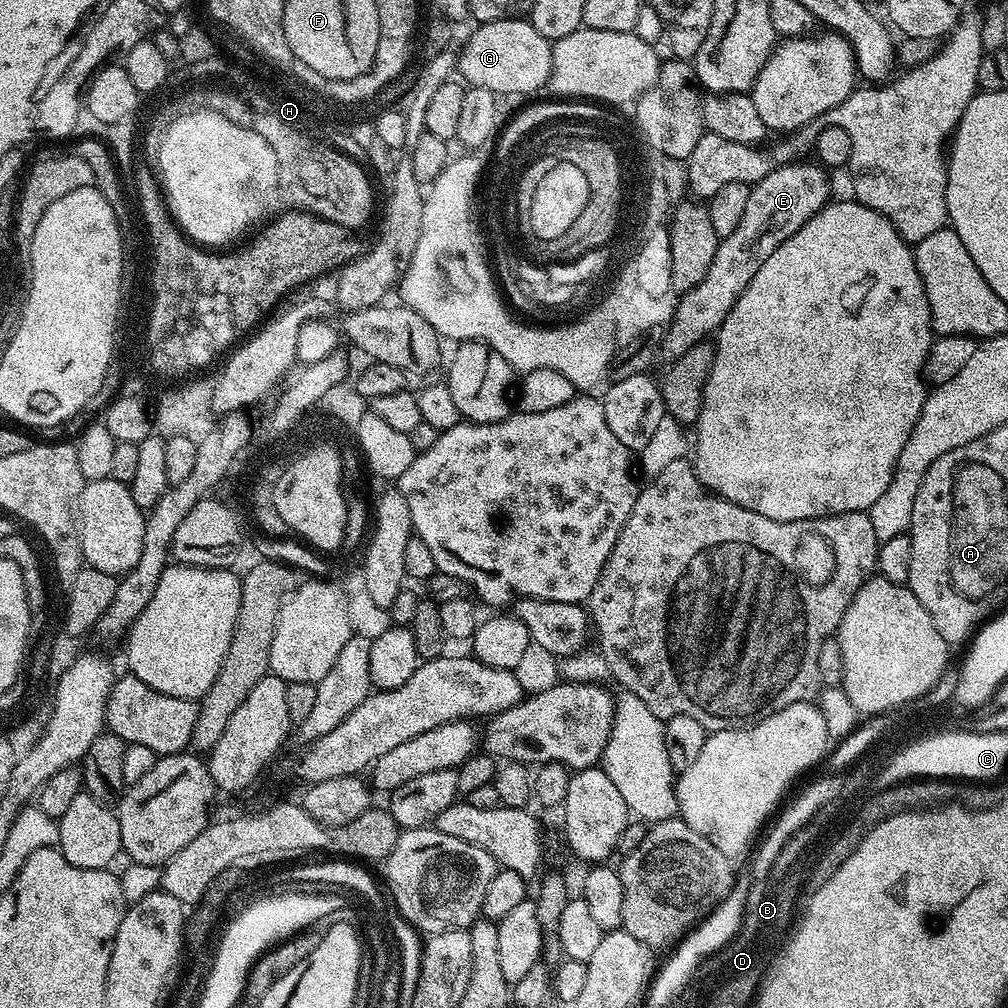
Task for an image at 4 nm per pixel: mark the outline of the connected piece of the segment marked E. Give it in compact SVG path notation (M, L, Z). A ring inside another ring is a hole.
M808 162L783 164L751 185L752 193L746 201L742 222L738 222L734 234L721 239L714 260L710 262L710 270L706 270L706 278L677 299L680 301L672 312L672 321L664 332L664 341L658 344L659 355L665 356L665 361L676 360L686 354L690 346L707 341L719 330L734 302L738 302L742 290L746 290L750 278L758 274L758 266L762 266L762 262L766 262L766 258L770 258L770 254L774 254L774 250L778 250L786 238L806 226L806 222L810 222L810 218L814 218L814 214L829 203L829 173L819 163L804 163Z

